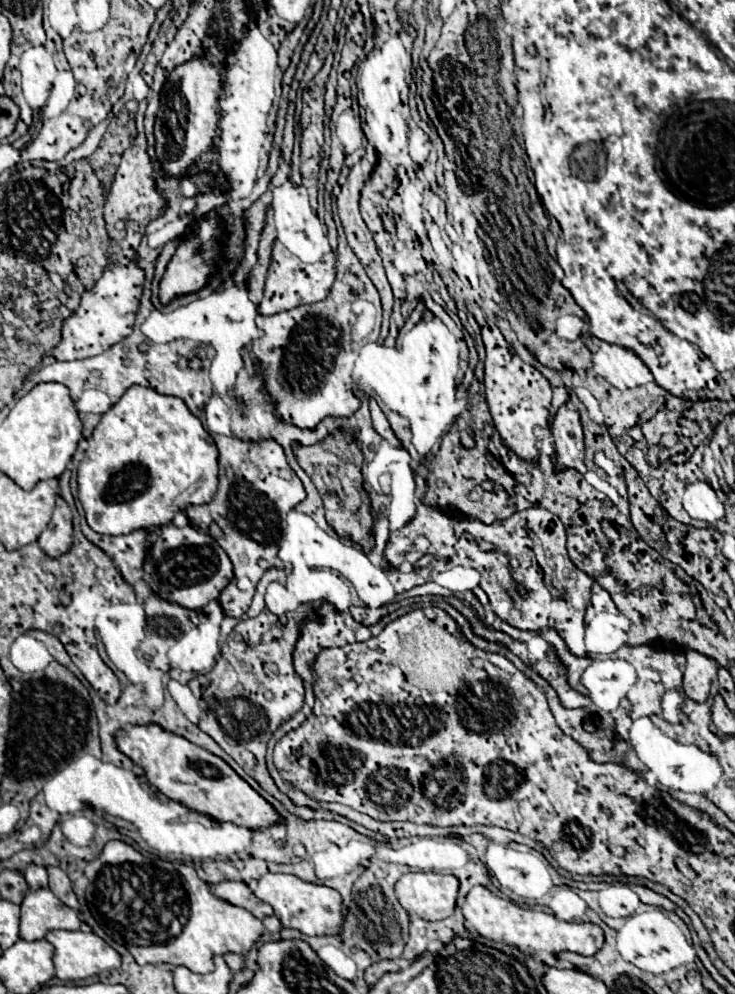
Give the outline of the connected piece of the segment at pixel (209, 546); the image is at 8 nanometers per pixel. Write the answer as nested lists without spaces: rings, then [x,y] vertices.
[[[167,524],[151,544],[151,562],[155,570],[155,582],[163,596],[191,610],[203,608],[207,602],[217,600],[221,590],[233,578],[233,564],[227,552],[217,544],[215,538],[195,530],[193,526],[177,528],[173,524]]]

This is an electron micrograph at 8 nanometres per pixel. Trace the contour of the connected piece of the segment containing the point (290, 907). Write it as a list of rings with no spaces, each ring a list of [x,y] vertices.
[[[265,874],[253,884],[253,894],[275,910],[283,926],[301,930],[307,936],[337,936],[343,926],[343,900],[333,888],[303,882],[291,874]]]

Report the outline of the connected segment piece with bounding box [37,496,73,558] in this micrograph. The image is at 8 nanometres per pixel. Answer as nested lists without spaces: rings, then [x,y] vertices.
[[[59,496],[57,498],[57,508],[51,516],[51,522],[47,526],[47,530],[39,536],[39,546],[41,550],[51,556],[57,558],[61,554],[65,554],[71,548],[71,536],[73,536],[73,524],[71,524],[71,508],[67,506],[67,502]]]

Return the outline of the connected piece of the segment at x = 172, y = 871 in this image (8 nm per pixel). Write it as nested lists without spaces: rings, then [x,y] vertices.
[[[113,840],[103,852],[85,866],[87,884],[87,904],[93,912],[95,920],[101,924],[107,936],[115,942],[127,946],[139,966],[143,964],[163,964],[169,962],[173,966],[185,966],[191,972],[211,972],[213,956],[223,956],[227,952],[245,956],[253,944],[267,932],[263,922],[249,914],[245,908],[237,908],[217,896],[211,894],[209,886],[197,876],[195,868],[185,864],[173,864],[161,860],[155,854],[143,856],[133,846]]]

